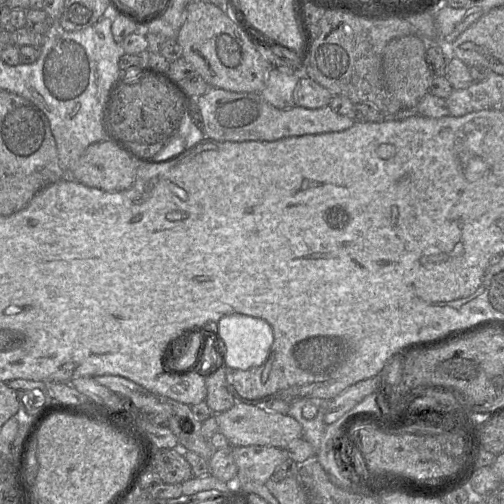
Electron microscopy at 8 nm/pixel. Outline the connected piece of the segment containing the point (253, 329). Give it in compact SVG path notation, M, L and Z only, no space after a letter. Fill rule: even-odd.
M230 314L222 317L217 327L225 367L248 370L268 359L274 335L266 320Z

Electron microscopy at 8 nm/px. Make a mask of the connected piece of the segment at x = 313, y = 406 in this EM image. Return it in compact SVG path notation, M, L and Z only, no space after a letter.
M298 398L290 403L287 414L293 417L303 429L303 438L316 450L326 429L324 414L329 407L329 401L321 398Z

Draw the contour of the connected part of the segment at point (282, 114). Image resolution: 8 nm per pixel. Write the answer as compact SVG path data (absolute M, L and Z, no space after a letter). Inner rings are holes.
M210 87L205 94L195 98L195 103L197 103L202 117L204 137L218 141L275 141L289 136L340 132L349 129L356 122L353 116L337 114L329 105L315 109L297 105L279 109L268 103L260 92L232 92L217 87Z

